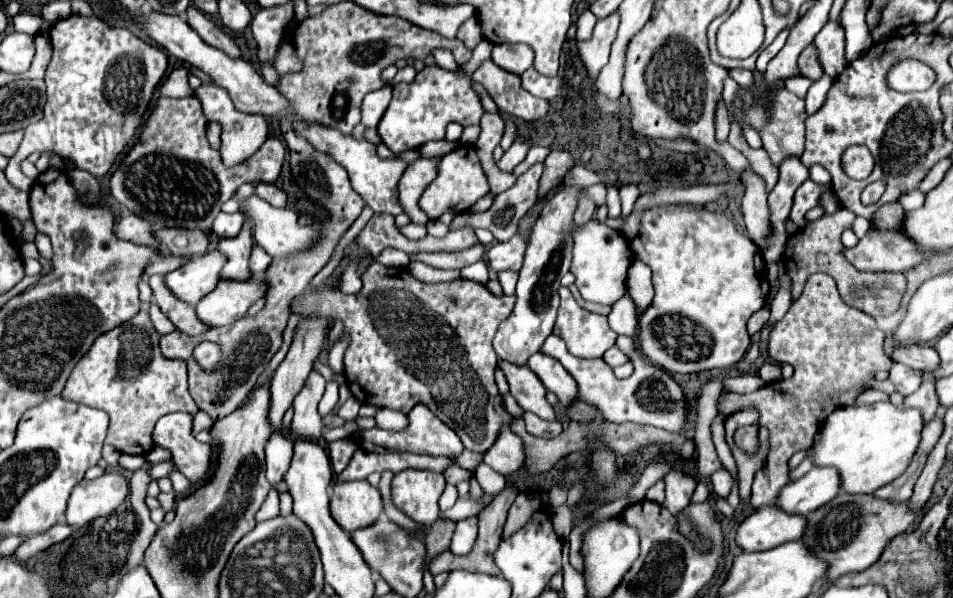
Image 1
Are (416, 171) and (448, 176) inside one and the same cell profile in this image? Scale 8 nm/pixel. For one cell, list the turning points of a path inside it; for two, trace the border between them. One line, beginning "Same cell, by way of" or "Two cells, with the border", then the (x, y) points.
Two cells, with the border (423, 212), (423, 210), (419, 208), (418, 201), (421, 197), (421, 194), (424, 192), (424, 189), (437, 177), (441, 157)

